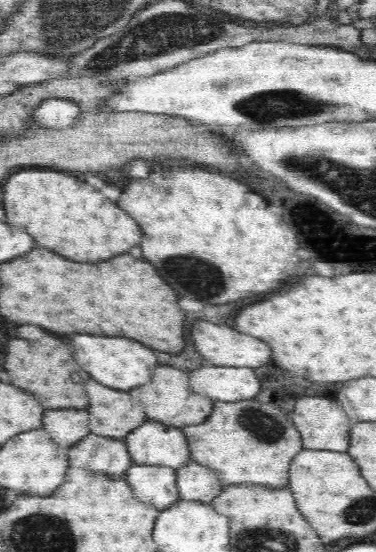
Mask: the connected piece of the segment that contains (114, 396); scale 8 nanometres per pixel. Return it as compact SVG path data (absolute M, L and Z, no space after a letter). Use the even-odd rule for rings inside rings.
M95 379L89 380L85 384L85 388L87 388L86 393L89 395L89 406L86 410L89 415L89 428L92 434L123 440L126 435L130 434L131 430L141 426L147 419L141 405L133 402L128 391L103 386Z

